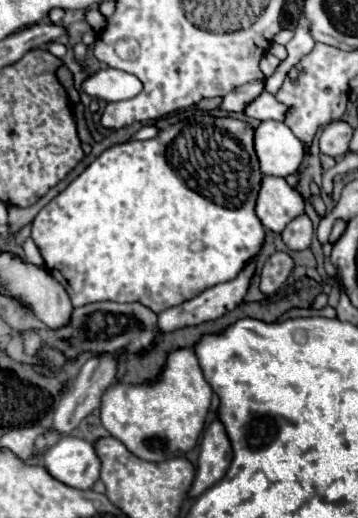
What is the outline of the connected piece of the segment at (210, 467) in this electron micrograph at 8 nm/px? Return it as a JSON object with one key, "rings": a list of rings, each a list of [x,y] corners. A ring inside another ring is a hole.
{"rings":[[[214,419],[210,427],[204,431],[204,437],[200,443],[198,473],[188,491],[188,497],[198,497],[206,489],[216,485],[224,477],[224,471],[228,469],[230,461],[232,461],[232,447],[228,443],[226,431],[222,423]]]}

